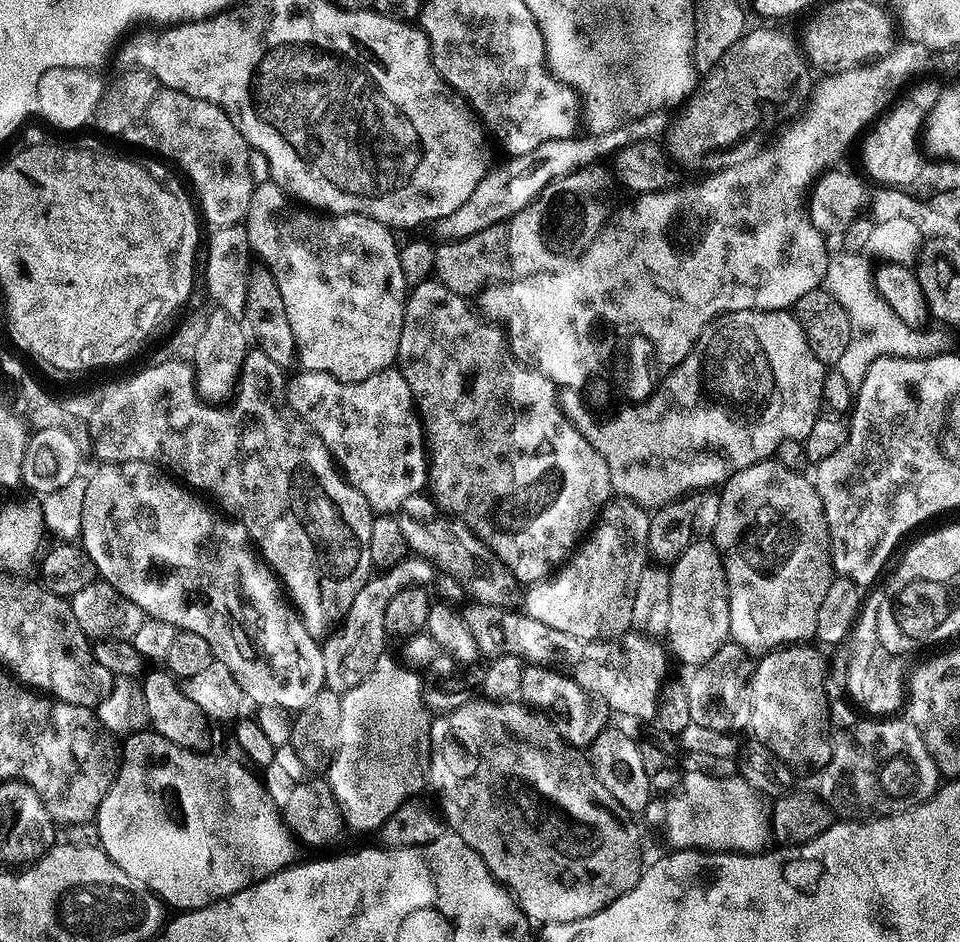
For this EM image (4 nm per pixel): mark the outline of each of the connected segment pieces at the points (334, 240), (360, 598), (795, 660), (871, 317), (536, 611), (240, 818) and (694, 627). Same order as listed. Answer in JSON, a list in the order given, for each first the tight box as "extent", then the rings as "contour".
[{"extent":[246,182,410,382],"contour":[[[271,182],[257,184],[252,189],[250,206],[246,217],[248,230],[248,247],[253,253],[261,256],[263,267],[269,268],[278,282],[278,290],[282,292],[282,302],[286,308],[286,322],[290,324],[290,334],[295,344],[294,356],[299,367],[306,372],[321,372],[330,374],[342,382],[362,382],[362,378],[370,378],[370,374],[378,374],[382,370],[396,364],[398,342],[402,338],[402,318],[404,317],[404,301],[410,291],[406,278],[402,278],[402,262],[400,261],[400,244],[396,240],[397,233],[388,225],[378,222],[369,216],[357,212],[341,212],[339,214],[317,214],[305,210],[290,202],[287,192]]]},{"extent":[322,558,434,693],"contour":[[[406,558],[395,567],[373,575],[358,590],[354,602],[350,602],[350,610],[340,621],[338,627],[323,641],[322,666],[324,667],[324,687],[332,692],[346,693],[354,690],[370,673],[374,666],[385,655],[386,641],[386,606],[390,606],[390,598],[403,588],[413,586],[428,586],[432,580],[434,565],[432,561],[423,558]]]},{"extent":[748,646,834,770],"contour":[[[785,646],[763,653],[752,670],[752,709],[748,728],[783,764],[793,770],[819,770],[832,753],[834,727],[828,721],[824,656],[812,646]]]},{"extent":[822,250,939,390],"contour":[[[836,250],[829,255],[824,283],[822,285],[838,303],[842,310],[850,314],[850,342],[846,351],[842,354],[838,370],[846,383],[854,390],[862,386],[862,378],[866,378],[866,370],[878,358],[883,356],[901,356],[907,360],[918,360],[930,356],[939,356],[936,344],[928,348],[928,330],[924,330],[924,340],[920,340],[920,330],[906,326],[876,288],[874,279],[874,268],[863,255],[852,255],[850,253]]]},{"extent":[523,495,650,640],"contour":[[[617,495],[604,505],[594,527],[563,567],[551,578],[529,587],[523,593],[523,611],[530,618],[538,618],[538,622],[551,626],[553,630],[574,634],[574,638],[579,640],[615,640],[625,635],[632,628],[634,590],[638,590],[638,578],[642,578],[642,570],[650,564],[649,538],[649,509],[627,500],[625,496]]]},{"extent":[94,730,297,910],"contour":[[[151,730],[136,732],[133,736],[123,737],[116,777],[106,794],[106,798],[102,798],[100,808],[96,811],[94,817],[97,834],[100,836],[99,847],[103,848],[104,853],[116,863],[121,871],[128,875],[128,879],[133,885],[153,892],[154,895],[160,897],[165,905],[171,906],[173,904],[176,910],[204,908],[216,900],[227,900],[238,890],[247,889],[258,880],[265,880],[267,876],[272,876],[275,872],[280,872],[283,868],[289,867],[297,859],[297,841],[288,831],[281,809],[277,805],[275,808],[268,801],[268,792],[260,785],[259,778],[251,772],[253,769],[251,767],[248,767],[249,769],[243,768],[236,760],[219,760],[218,757],[212,755],[191,752],[190,749],[178,746],[174,742],[162,738],[162,734]]]},{"extent":[666,538,730,666],"contour":[[[696,538],[693,539],[690,546],[686,546],[684,553],[671,565],[670,571],[672,577],[670,578],[670,626],[668,627],[668,635],[666,637],[666,644],[669,644],[667,644],[667,647],[670,649],[671,655],[675,657],[675,659],[677,656],[684,664],[699,666],[710,662],[710,658],[714,658],[714,654],[718,654],[718,650],[722,650],[722,646],[729,643],[730,640],[730,602],[728,601],[728,583],[726,582],[726,574],[724,573],[724,557],[721,556],[711,539]]]}]

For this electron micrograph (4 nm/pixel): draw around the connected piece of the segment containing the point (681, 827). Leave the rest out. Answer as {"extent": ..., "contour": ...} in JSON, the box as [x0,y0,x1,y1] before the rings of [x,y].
{"extent":[663,769,771,855],"contour":[[[696,769],[685,771],[680,784],[664,800],[663,826],[671,847],[681,851],[737,852],[740,855],[755,855],[767,849],[771,841],[771,815],[765,797],[760,795],[749,783],[739,776],[726,779],[702,774]]]}

